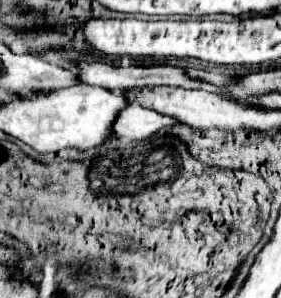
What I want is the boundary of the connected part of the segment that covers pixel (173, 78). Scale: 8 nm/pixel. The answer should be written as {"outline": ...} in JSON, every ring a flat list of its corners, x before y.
{"outline":[[78,61,78,75,80,75,80,81,86,85,96,85,96,87,104,87,110,91,122,91,122,93,140,89,140,87,170,85,170,87,184,87,184,89,204,89,204,91,210,91,216,95,226,95,226,91,220,91,220,89,212,87,210,83,200,83,200,79,190,79,184,69,166,65,166,63,144,67,144,65,108,65,104,61]]}

